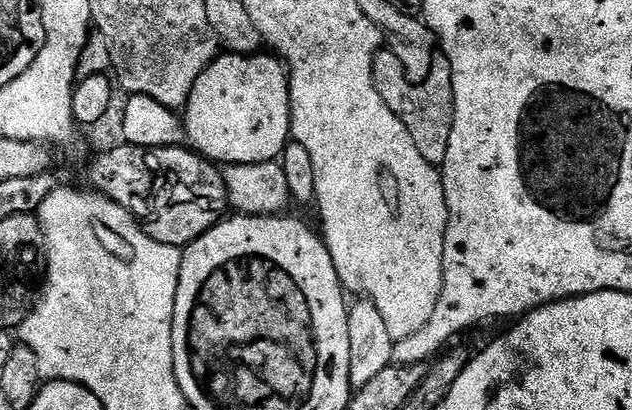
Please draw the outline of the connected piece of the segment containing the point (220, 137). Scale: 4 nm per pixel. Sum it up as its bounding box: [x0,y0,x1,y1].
[184,51,291,165]

